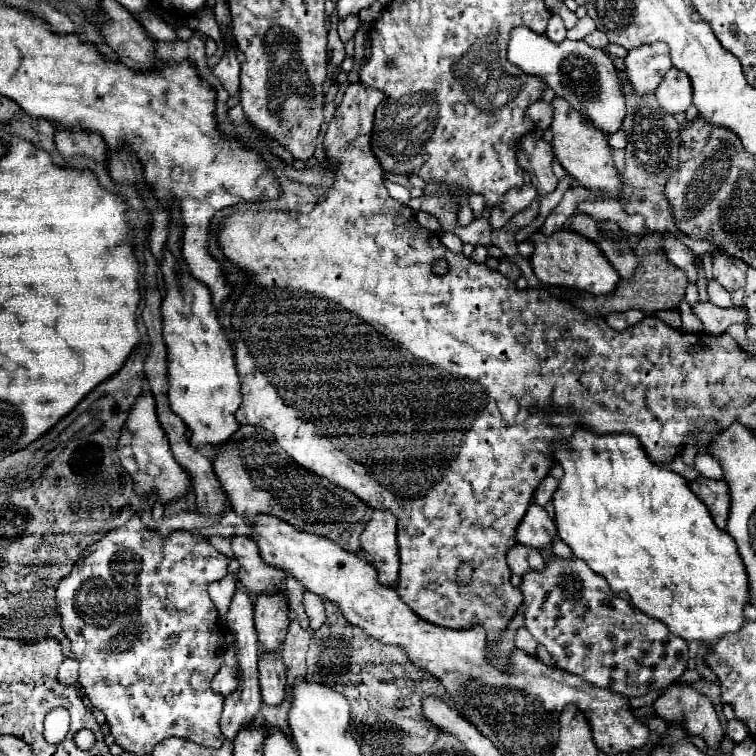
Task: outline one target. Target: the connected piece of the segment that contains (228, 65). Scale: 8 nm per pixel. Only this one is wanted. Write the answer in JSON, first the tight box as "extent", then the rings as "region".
{"extent":[214,50,240,96],"region":[[[226,50],[222,60],[214,66],[214,76],[220,80],[220,84],[224,86],[224,90],[228,92],[228,96],[236,96],[238,88],[240,88],[240,62],[236,60],[234,50]]]}

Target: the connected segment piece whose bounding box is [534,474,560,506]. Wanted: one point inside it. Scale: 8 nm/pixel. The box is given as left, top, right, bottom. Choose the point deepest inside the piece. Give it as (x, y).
(546, 490)

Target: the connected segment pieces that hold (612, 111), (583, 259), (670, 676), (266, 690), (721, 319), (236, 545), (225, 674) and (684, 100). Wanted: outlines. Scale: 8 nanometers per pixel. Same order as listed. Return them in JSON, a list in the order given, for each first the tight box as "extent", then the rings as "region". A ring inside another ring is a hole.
[{"extent":[508,28,626,134],"region":[[[514,28],[508,42],[508,62],[518,66],[528,76],[540,78],[556,96],[568,100],[584,118],[588,118],[604,134],[620,130],[622,116],[626,112],[622,98],[622,84],[616,76],[608,54],[592,48],[582,40],[562,40],[560,44],[548,40],[546,34],[538,34],[530,28]]]},{"extent":[530,228,620,294],"region":[[[560,228],[554,232],[554,236],[546,236],[542,230],[536,230],[530,234],[530,240],[534,244],[534,254],[530,258],[534,274],[538,276],[540,282],[552,284],[552,286],[568,286],[568,288],[578,288],[586,290],[592,294],[610,294],[620,276],[612,268],[612,264],[606,260],[602,250],[588,238],[580,236],[578,232],[570,232],[568,228]]]},{"extent":[520,556,688,698],"region":[[[554,556],[544,564],[544,570],[532,570],[522,576],[520,582],[520,592],[524,596],[524,626],[526,630],[536,638],[538,644],[542,644],[554,664],[570,674],[580,676],[582,680],[600,686],[600,688],[610,688],[626,698],[630,696],[644,696],[650,690],[662,690],[674,680],[678,680],[688,662],[688,644],[686,640],[674,636],[666,624],[660,620],[654,620],[646,614],[640,614],[638,608],[632,608],[626,600],[616,596],[606,580],[592,572],[580,558],[564,560]],[[572,574],[576,580],[582,584],[582,594],[578,600],[568,600],[564,596],[564,576]]]},{"extent":[258,652,286,704],"region":[[[264,652],[258,658],[260,670],[260,690],[262,700],[266,704],[280,704],[284,700],[284,686],[286,686],[286,666],[280,654]]]},{"extent":[692,302,748,334],"region":[[[698,302],[692,306],[692,312],[702,320],[704,332],[708,334],[722,334],[730,324],[748,322],[748,314],[744,308],[718,308],[710,302]]]},{"extent":[230,536,284,594],"region":[[[234,536],[230,542],[232,542],[234,556],[240,562],[238,580],[248,588],[248,592],[258,594],[258,592],[284,590],[282,588],[284,572],[274,566],[268,566],[260,560],[260,552],[258,552],[252,538]]]},{"extent":[212,646,238,698],"region":[[[230,646],[224,654],[224,662],[222,662],[218,674],[212,680],[212,690],[226,698],[234,692],[236,684],[238,684],[238,660],[236,660],[234,648]]]},{"extent":[654,68,692,114],"region":[[[670,68],[660,86],[656,88],[654,96],[664,112],[668,114],[686,112],[692,104],[692,88],[688,76],[678,68]]]}]

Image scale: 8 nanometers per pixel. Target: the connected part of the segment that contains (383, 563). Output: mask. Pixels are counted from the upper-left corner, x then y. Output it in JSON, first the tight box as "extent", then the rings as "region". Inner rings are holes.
{"extent":[360,508,398,586],"region":[[[376,508],[360,536],[360,546],[370,554],[370,562],[378,568],[382,584],[394,586],[398,580],[398,544],[396,516],[390,510]]]}

